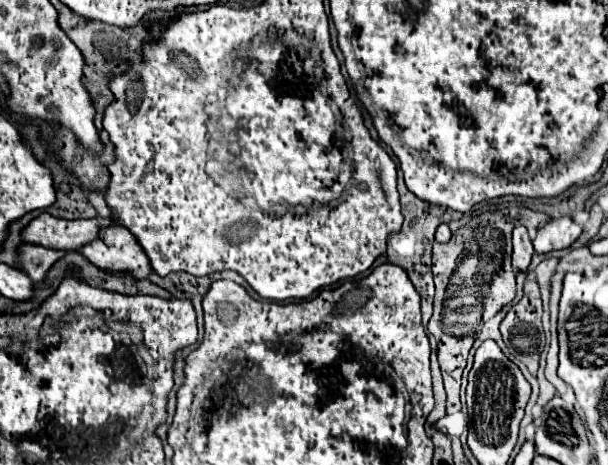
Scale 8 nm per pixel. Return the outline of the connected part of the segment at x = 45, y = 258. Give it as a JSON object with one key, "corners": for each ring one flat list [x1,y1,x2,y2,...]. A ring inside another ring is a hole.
{"corners":[[22,243,18,247,18,263,22,265,22,271,34,281,42,281,46,271,52,267,52,263,56,263,60,257,64,255,64,251,56,251,56,249,46,249,40,245,28,245]]}

